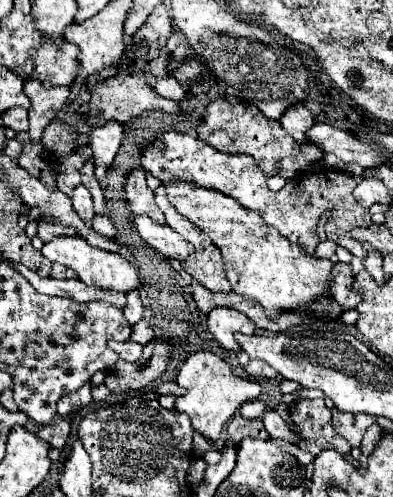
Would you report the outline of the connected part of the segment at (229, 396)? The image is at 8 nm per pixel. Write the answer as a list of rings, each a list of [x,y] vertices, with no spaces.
[[[196,352],[192,354],[178,372],[176,382],[186,388],[184,396],[178,396],[174,402],[174,410],[188,414],[192,420],[192,428],[200,432],[208,440],[218,440],[222,436],[224,426],[234,418],[238,408],[244,402],[250,402],[260,396],[260,384],[254,380],[244,380],[232,374],[230,366],[212,352]]]

